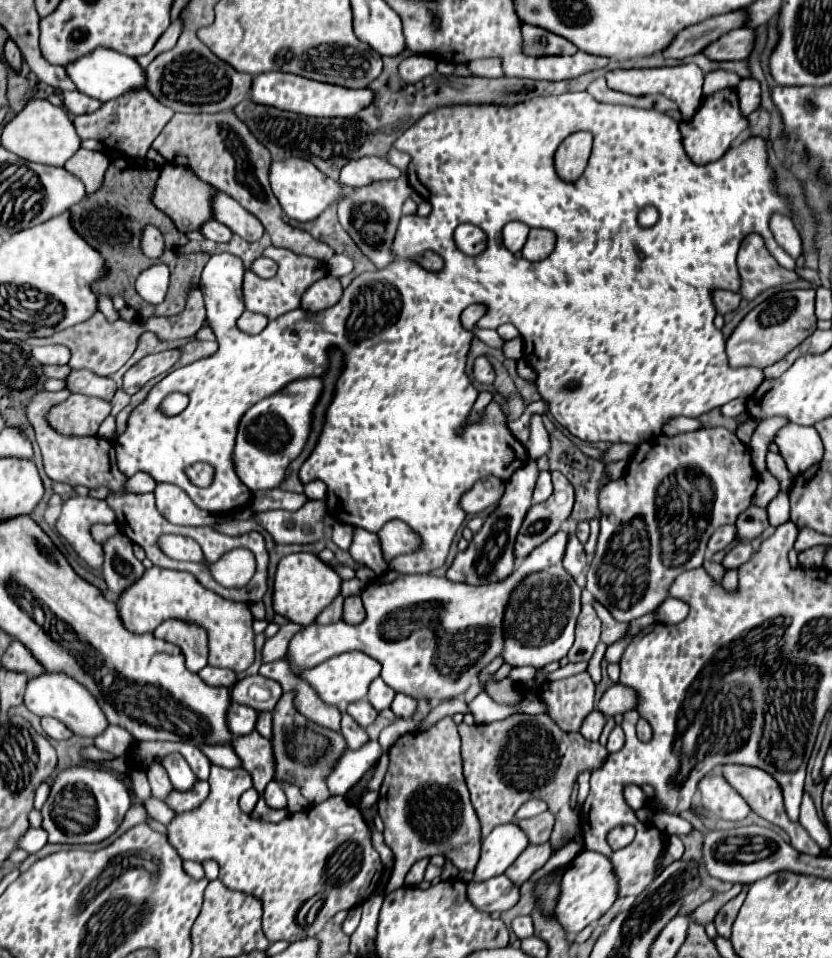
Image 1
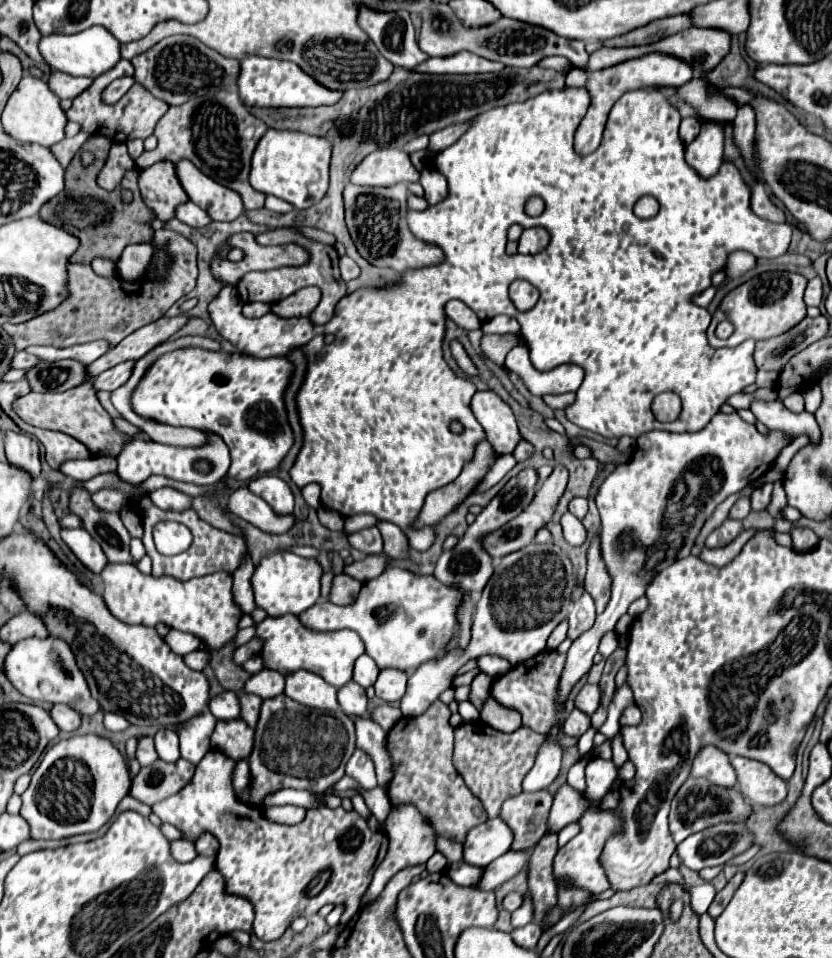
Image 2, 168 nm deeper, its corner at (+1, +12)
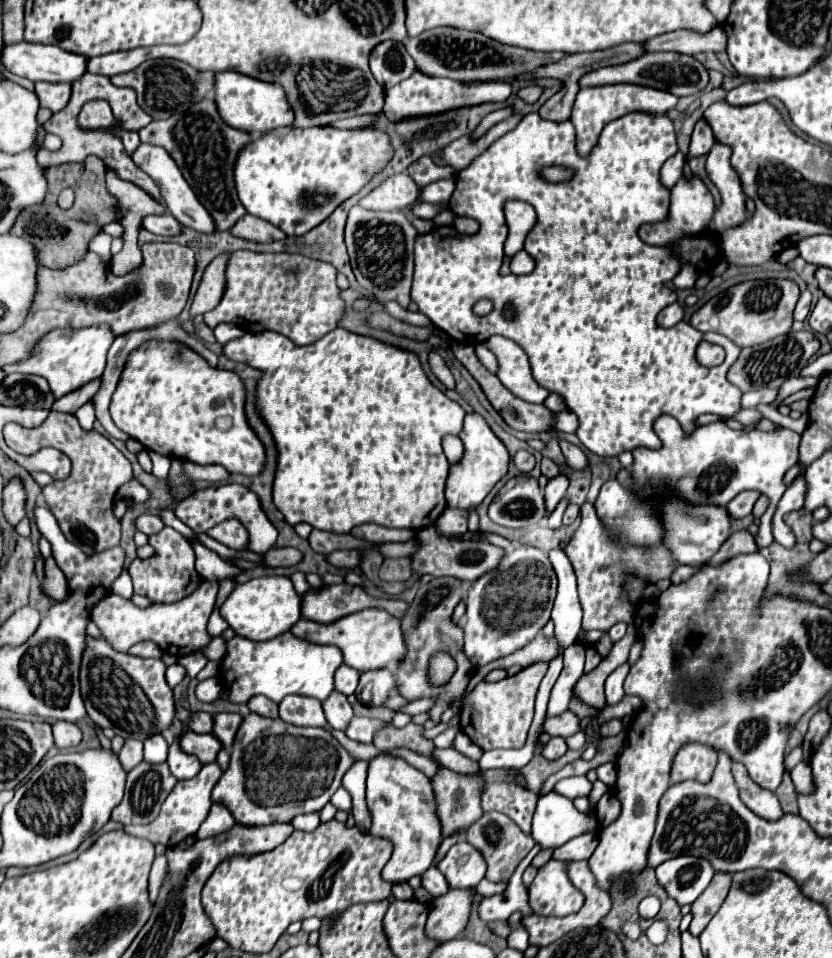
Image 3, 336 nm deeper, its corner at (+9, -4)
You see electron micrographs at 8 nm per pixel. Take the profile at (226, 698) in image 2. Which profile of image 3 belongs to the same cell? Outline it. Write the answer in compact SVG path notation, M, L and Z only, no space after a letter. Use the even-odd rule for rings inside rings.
M194 712L192 720L190 720L190 728L192 728L192 732L202 732L202 734L212 732L212 728L214 728L212 714L208 714L208 712Z

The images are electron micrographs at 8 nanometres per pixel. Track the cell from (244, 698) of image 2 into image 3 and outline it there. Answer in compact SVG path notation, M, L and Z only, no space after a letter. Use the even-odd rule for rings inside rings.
M222 712L222 714L214 716L214 736L218 736L224 750L228 750L228 752L234 744L234 736L240 728L240 722L242 722L242 716L236 712Z

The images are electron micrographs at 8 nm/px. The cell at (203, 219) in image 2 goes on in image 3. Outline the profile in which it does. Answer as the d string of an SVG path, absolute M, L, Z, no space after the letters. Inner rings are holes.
M162 214L162 216L146 216L144 218L144 228L148 232L154 232L158 236L178 236L182 234L182 226L180 222L172 216L172 214Z

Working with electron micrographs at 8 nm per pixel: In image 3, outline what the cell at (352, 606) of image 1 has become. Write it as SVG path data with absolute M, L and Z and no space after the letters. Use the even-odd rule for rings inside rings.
M350 584L324 586L320 590L310 590L306 596L302 596L302 616L324 624L340 620L340 616L364 610L368 606L384 608L398 618L408 612L408 604L404 600L372 598L360 586Z

